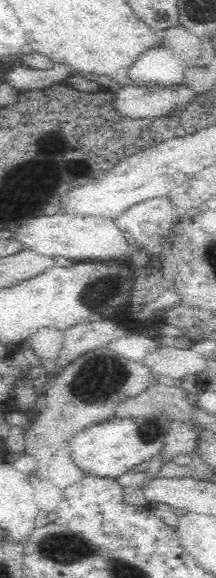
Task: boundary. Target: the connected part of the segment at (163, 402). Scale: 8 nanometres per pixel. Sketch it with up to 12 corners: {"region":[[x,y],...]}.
{"region":[[158,383],[114,404],[118,417],[167,410],[174,421],[194,420],[186,390]]}

